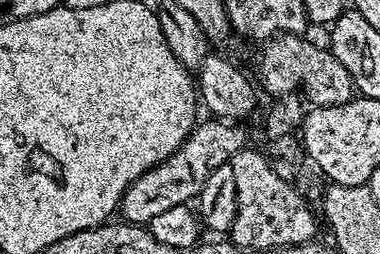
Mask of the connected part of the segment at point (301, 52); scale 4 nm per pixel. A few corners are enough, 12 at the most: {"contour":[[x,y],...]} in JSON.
{"contour":[[297,33],[261,47],[258,74],[278,98],[302,90],[313,107],[356,89],[327,47]]}

